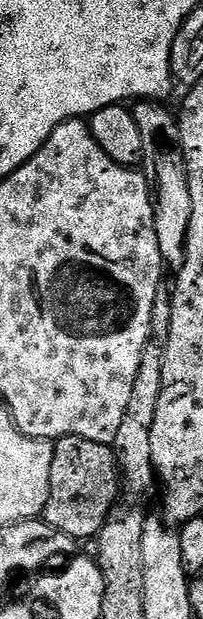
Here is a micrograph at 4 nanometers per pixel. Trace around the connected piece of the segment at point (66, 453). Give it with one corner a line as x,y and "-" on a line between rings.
60,437
54,442
54,447
51,490
41,514
42,520
76,539
98,538
121,488
119,462
115,460
114,448
80,437

